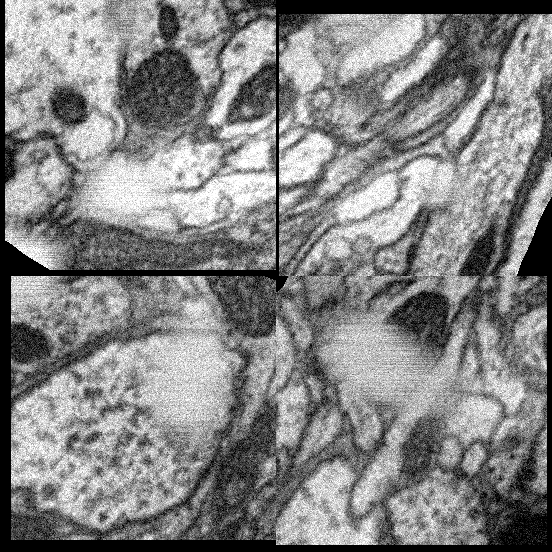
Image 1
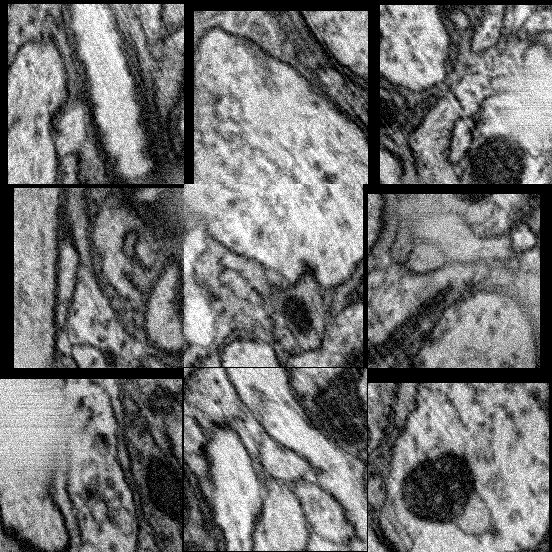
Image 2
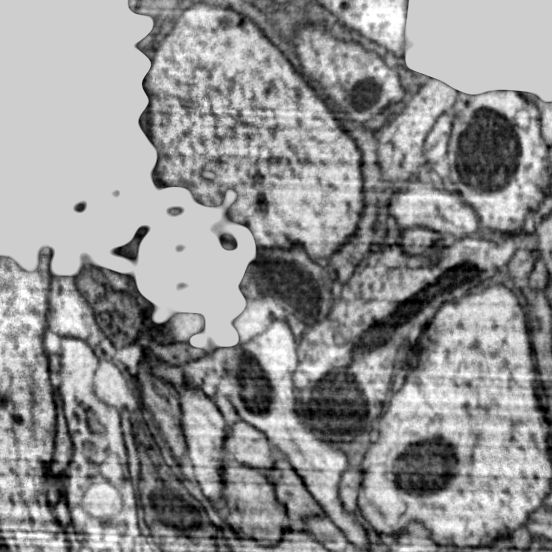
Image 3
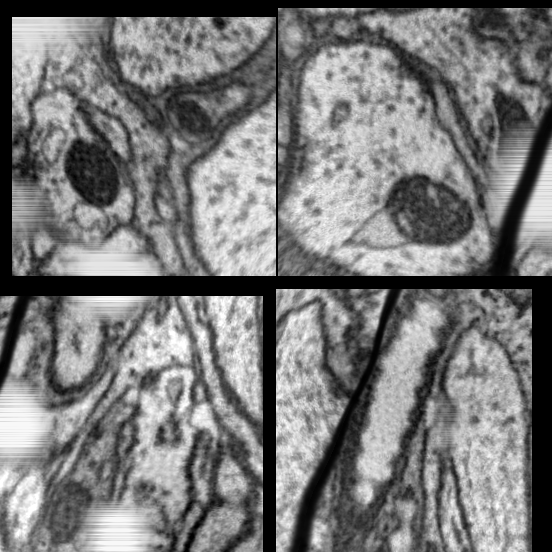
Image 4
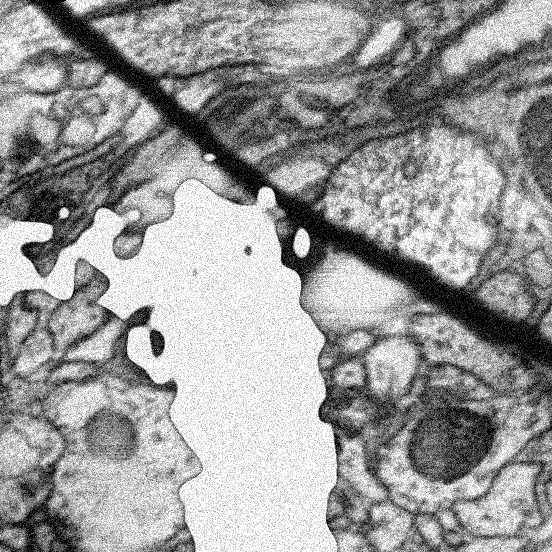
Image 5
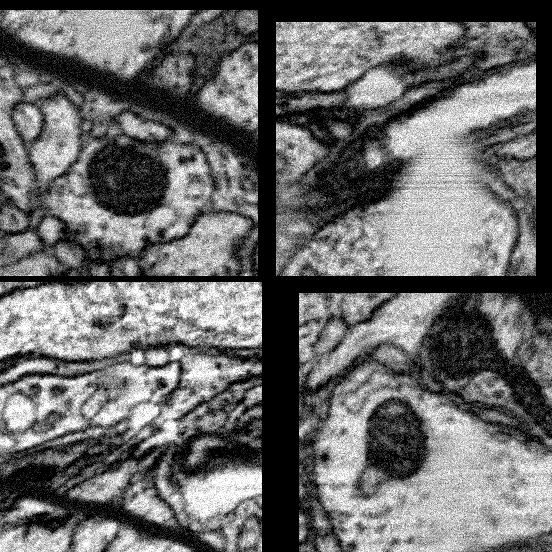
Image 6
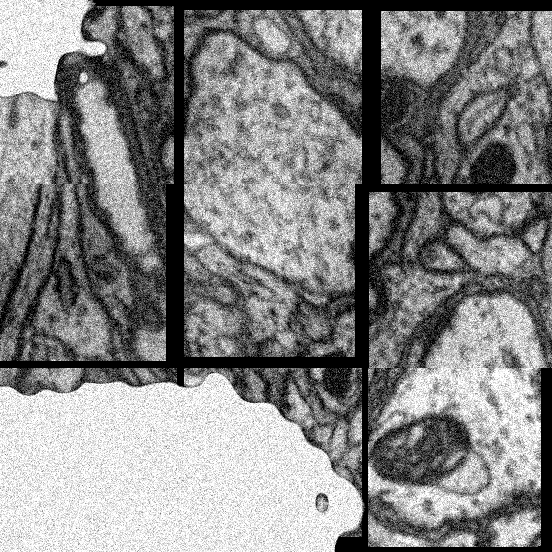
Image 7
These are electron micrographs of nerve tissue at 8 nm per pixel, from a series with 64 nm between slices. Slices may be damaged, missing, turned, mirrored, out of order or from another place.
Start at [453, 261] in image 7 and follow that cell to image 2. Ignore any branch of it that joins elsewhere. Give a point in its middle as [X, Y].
[424, 258]

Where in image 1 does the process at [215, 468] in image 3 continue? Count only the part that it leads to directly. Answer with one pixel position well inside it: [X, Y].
[303, 163]

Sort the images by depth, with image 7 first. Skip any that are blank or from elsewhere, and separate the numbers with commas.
7, 4, 2, 6, 3, 5, 1

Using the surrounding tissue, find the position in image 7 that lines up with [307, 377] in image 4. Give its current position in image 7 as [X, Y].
[203, 97]

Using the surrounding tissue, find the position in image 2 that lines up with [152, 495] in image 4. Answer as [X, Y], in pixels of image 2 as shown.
[90, 470]

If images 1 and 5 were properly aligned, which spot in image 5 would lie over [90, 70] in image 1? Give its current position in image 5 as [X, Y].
[146, 415]

